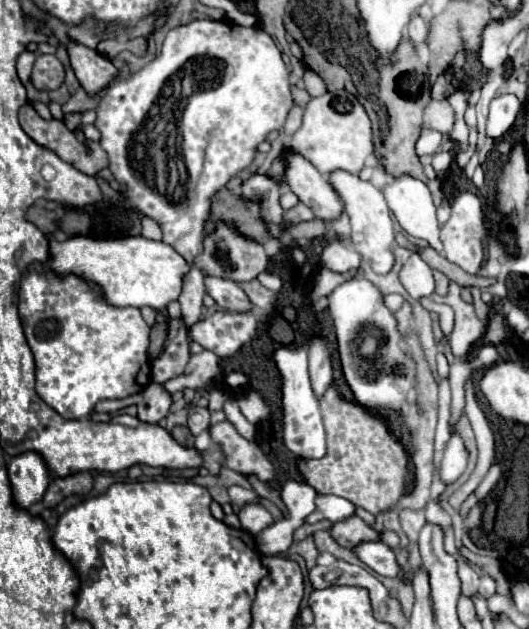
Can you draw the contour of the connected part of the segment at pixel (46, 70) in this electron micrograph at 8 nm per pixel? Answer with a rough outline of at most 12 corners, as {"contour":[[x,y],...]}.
{"contour":[[40,54],[30,78],[46,92],[64,82],[54,54]]}

